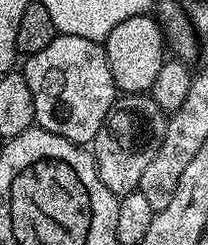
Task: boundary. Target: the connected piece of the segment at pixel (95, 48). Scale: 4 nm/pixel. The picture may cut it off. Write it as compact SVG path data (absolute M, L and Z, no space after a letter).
M57 34L56 39L50 41L50 45L46 45L46 49L27 56L23 62L22 70L26 77L26 85L30 85L30 97L34 97L35 126L58 137L66 137L71 143L91 144L118 98L103 46L94 39Z

